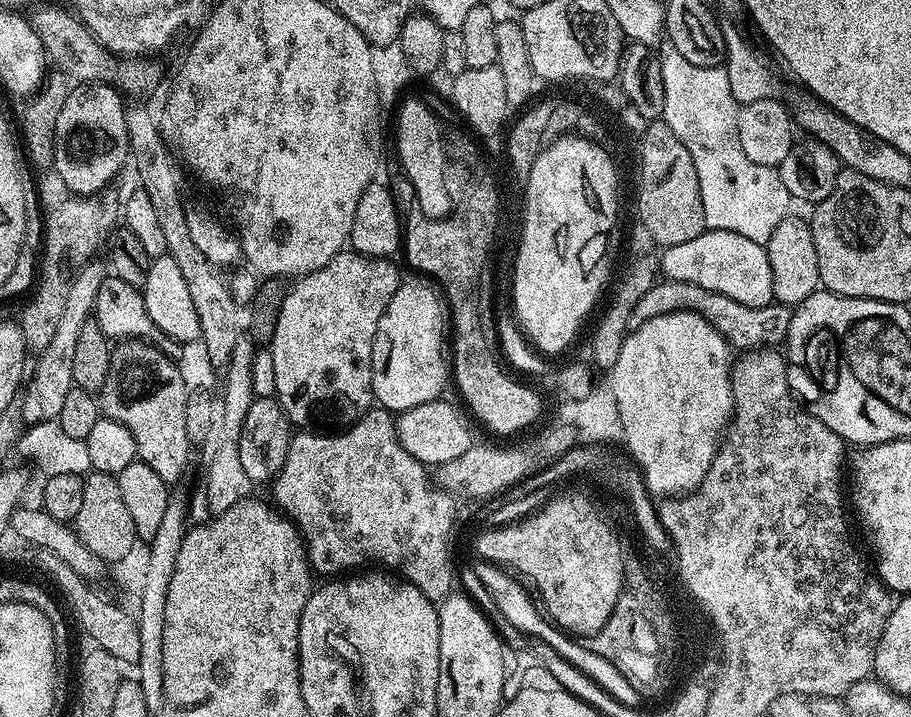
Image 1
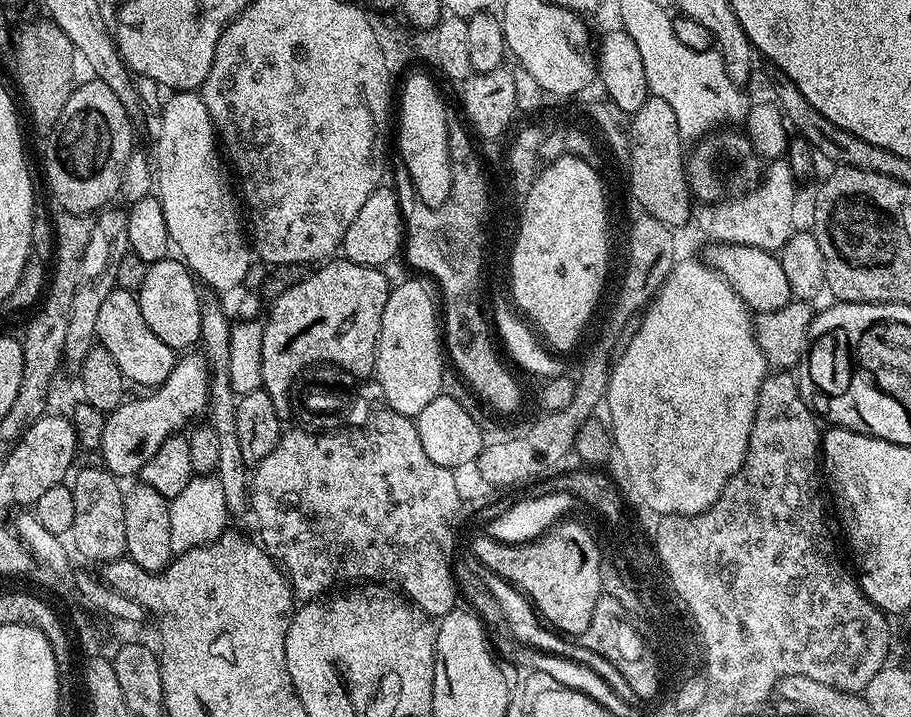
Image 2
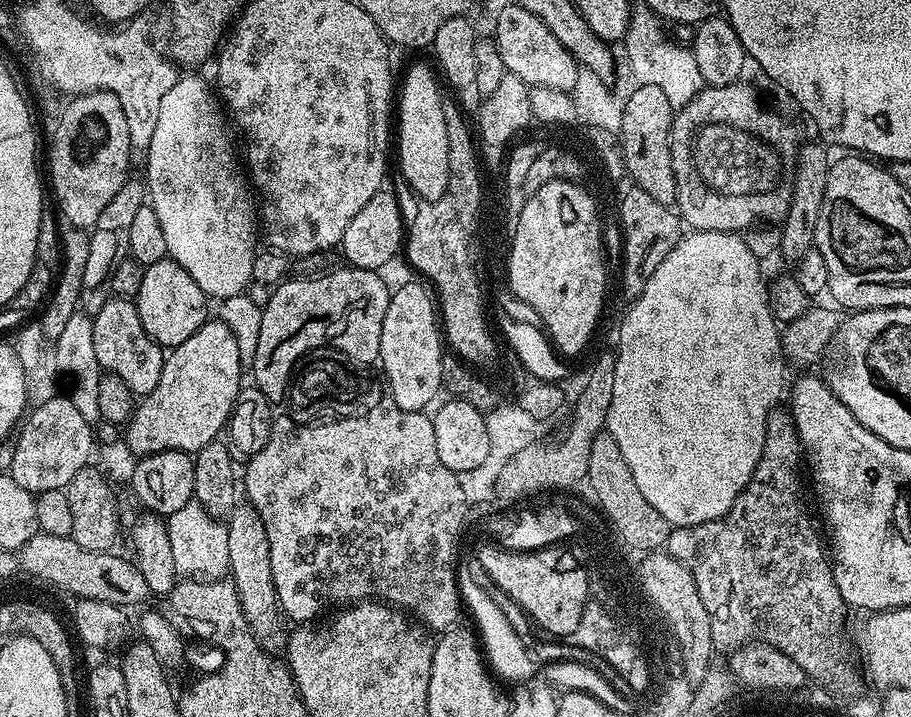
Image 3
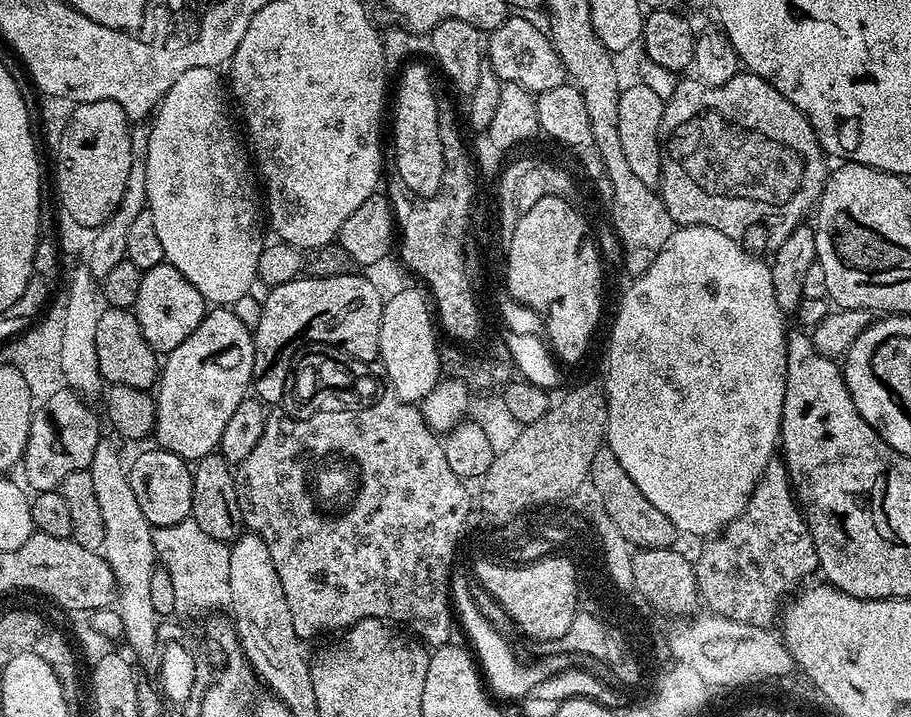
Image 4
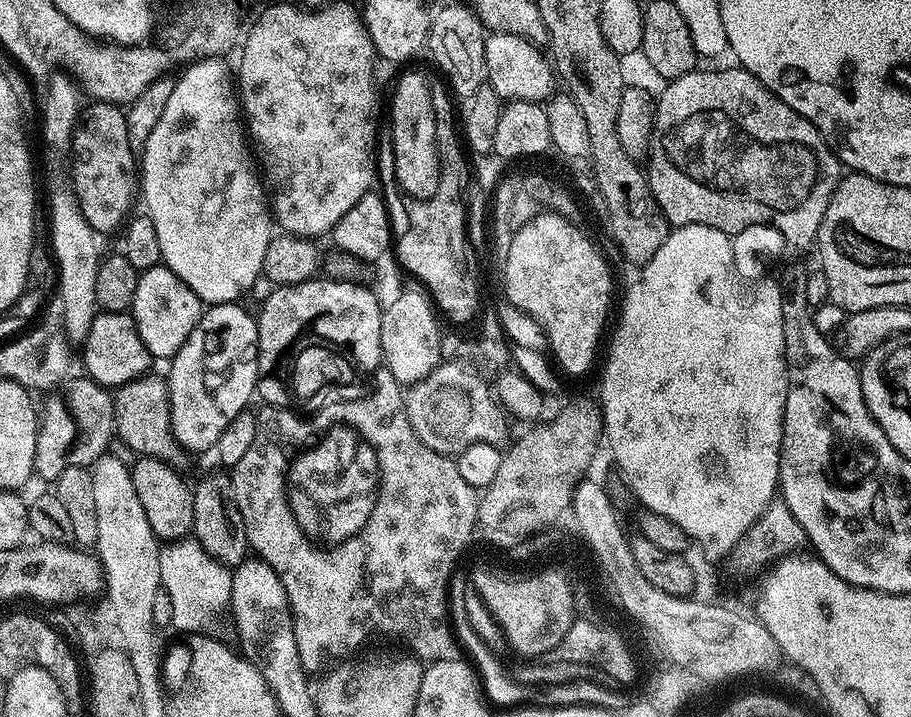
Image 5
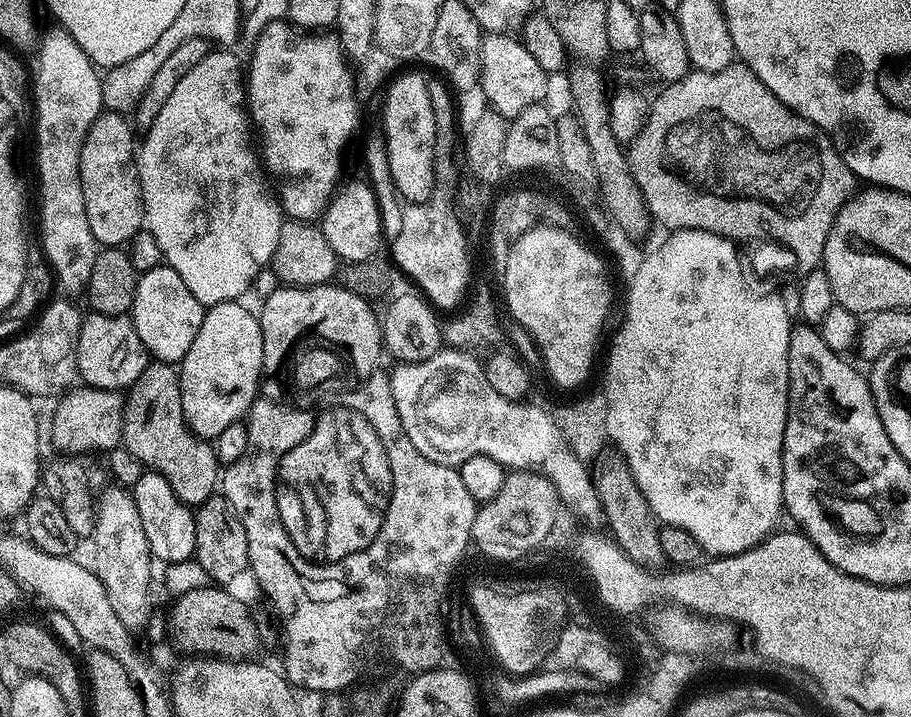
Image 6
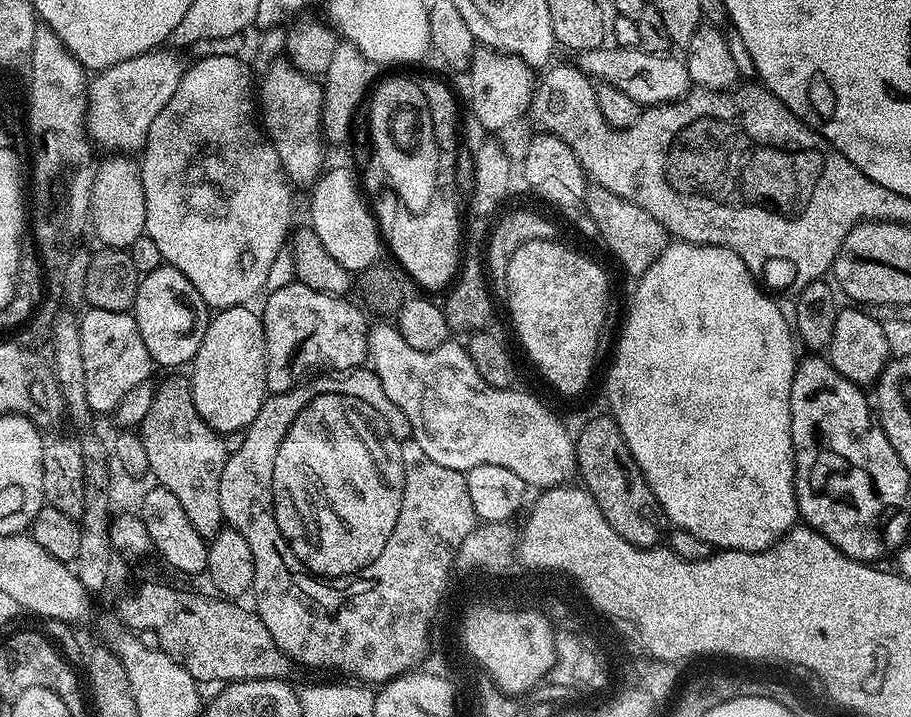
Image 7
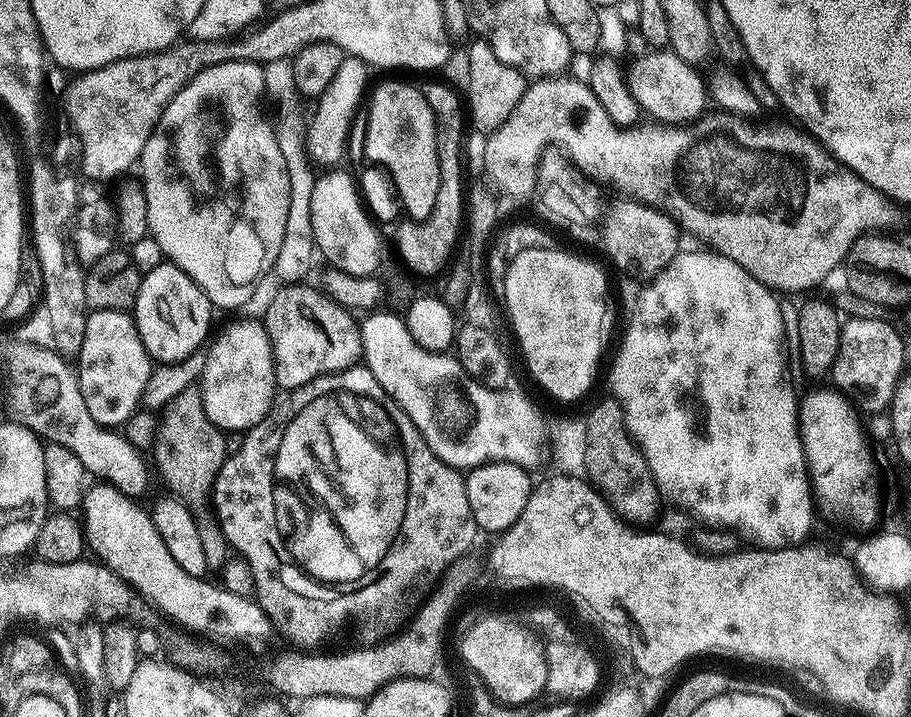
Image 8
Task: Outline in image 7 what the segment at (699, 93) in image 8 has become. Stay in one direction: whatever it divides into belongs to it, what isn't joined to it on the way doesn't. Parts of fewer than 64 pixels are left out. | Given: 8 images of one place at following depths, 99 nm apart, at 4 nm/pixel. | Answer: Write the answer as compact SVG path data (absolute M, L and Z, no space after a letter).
M605 46L591 48L575 53L574 64L589 81L608 84L611 88L622 90L622 94L630 94L634 102L641 106L653 104L671 104L680 100L690 90L690 81L685 61L678 55L646 52L637 46L634 48L617 48Z

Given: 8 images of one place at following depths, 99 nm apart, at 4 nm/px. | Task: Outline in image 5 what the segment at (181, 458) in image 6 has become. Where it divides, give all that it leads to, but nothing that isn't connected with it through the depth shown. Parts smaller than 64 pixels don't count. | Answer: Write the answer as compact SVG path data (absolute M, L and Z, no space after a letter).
M145 374L115 389L116 431L115 435L136 453L137 457L149 456L163 464L180 466L186 457L185 449L172 433L172 410L168 381L163 375Z

